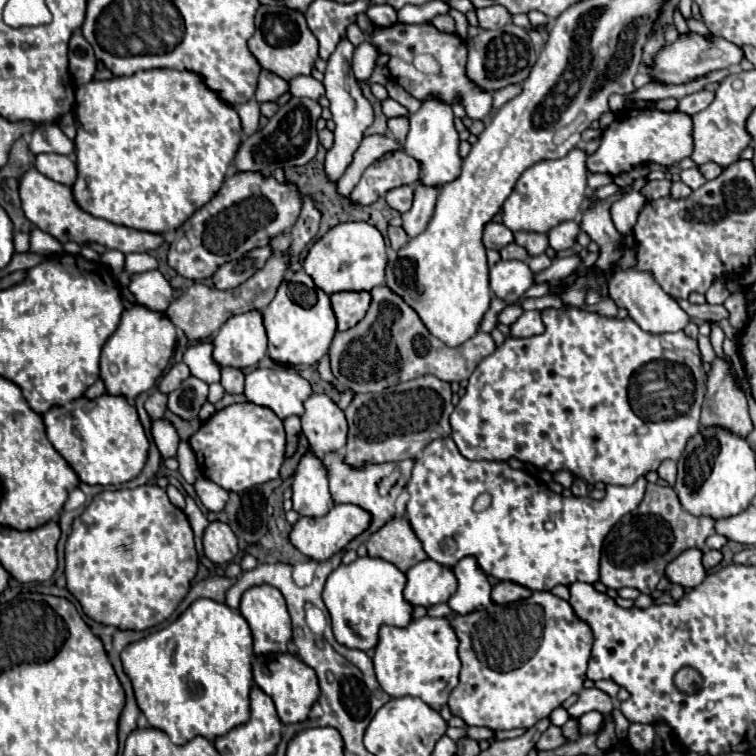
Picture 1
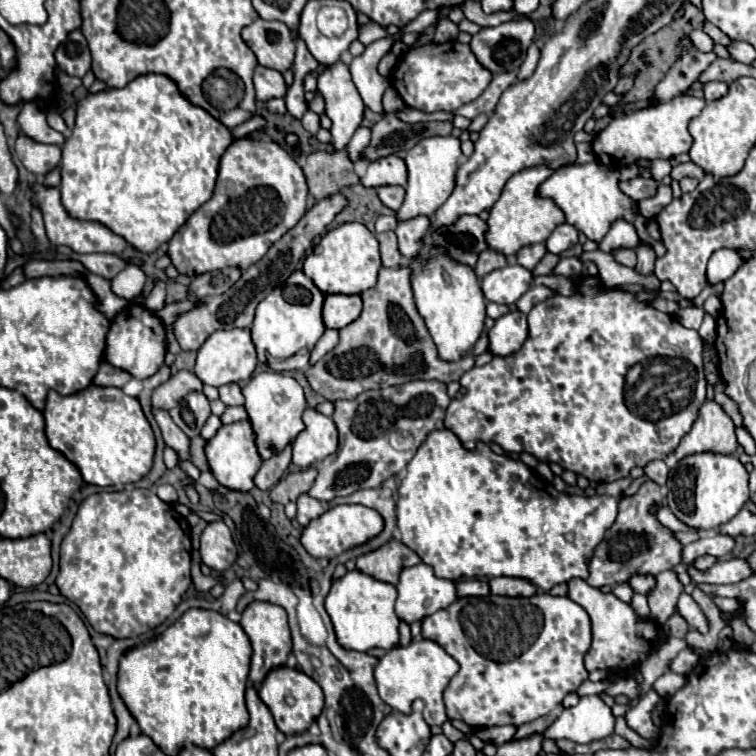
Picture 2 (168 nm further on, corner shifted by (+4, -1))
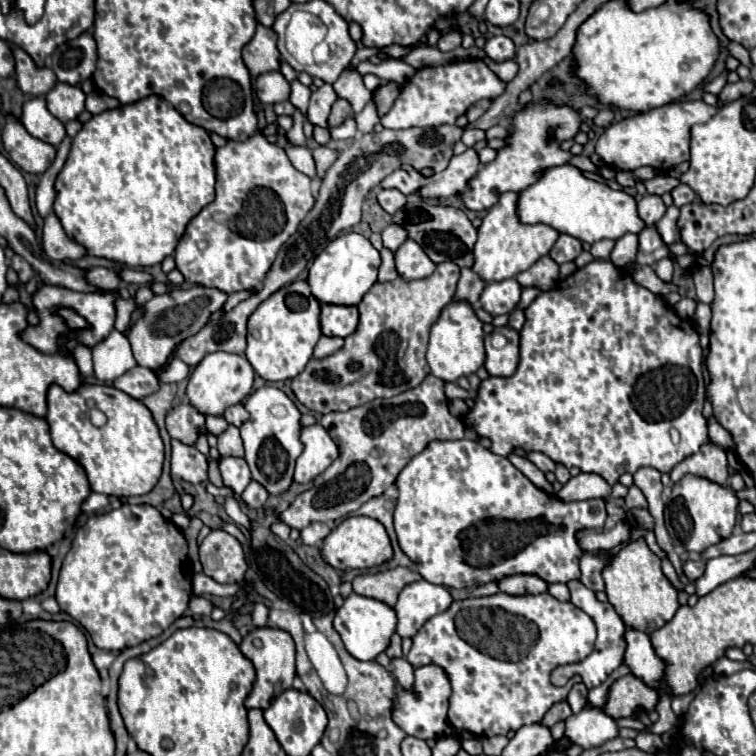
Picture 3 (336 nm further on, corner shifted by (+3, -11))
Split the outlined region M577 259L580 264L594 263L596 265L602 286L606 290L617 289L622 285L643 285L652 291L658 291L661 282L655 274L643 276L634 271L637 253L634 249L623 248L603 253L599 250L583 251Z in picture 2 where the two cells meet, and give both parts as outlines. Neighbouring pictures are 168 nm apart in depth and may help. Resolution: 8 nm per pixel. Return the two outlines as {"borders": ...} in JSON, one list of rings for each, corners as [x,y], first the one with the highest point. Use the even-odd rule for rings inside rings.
{"borders":[[[[623,248],[623,249],[615,249],[611,251],[611,254],[614,257],[614,260],[620,265],[625,265],[628,268],[633,268],[637,262],[637,253],[634,249]]],[[[583,251],[577,259],[580,259],[580,264],[590,261],[590,263],[596,265],[599,272],[598,278],[606,290],[617,289],[617,286],[620,285],[643,285],[652,291],[660,289],[661,282],[655,277],[655,274],[649,276],[640,275],[634,271],[634,268],[628,268],[617,263],[611,252]]]]}

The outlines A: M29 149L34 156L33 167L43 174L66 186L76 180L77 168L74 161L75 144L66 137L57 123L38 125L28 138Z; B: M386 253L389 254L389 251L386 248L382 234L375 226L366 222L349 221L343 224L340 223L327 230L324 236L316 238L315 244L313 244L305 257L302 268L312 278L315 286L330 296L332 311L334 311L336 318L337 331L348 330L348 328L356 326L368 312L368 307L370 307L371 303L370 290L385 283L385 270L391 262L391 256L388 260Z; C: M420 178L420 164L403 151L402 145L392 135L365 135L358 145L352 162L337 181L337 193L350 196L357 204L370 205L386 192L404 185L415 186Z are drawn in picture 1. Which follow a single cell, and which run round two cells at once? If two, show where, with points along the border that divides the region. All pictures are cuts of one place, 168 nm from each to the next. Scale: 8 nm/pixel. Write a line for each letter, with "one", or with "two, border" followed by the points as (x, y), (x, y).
A: two, border (34, 156), (39, 152), (49, 151), (71, 156)
B: two, border (368, 293), (365, 290), (345, 290), (338, 291), (330, 296)
C: two, border (401, 148), (387, 151), (376, 159), (361, 174), (350, 195)

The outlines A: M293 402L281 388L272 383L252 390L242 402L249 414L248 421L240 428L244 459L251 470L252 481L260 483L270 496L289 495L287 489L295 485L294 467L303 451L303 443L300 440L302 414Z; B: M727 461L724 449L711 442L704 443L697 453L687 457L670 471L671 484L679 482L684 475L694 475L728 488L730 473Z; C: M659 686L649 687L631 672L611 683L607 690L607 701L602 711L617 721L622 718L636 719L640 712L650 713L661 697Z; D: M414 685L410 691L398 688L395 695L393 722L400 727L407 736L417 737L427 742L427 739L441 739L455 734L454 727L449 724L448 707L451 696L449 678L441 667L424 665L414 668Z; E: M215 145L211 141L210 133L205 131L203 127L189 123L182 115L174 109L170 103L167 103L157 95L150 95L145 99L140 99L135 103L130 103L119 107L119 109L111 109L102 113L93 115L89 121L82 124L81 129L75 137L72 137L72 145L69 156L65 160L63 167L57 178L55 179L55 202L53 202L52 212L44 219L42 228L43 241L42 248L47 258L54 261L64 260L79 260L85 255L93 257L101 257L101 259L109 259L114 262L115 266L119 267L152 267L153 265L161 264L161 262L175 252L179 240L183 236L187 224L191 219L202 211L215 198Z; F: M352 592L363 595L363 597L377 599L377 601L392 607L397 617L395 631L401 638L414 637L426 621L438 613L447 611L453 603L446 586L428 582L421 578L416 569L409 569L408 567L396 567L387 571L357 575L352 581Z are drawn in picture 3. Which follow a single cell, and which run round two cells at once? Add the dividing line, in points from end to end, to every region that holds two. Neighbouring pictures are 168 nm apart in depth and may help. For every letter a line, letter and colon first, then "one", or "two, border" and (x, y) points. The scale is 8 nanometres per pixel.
A: one
B: one
C: one
D: one
E: two, border (52, 212), (64, 232), (78, 243), (86, 254)
F: two, border (422, 578), (407, 584), (399, 592), (392, 607)

